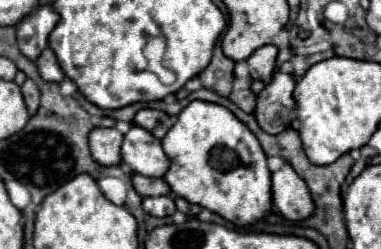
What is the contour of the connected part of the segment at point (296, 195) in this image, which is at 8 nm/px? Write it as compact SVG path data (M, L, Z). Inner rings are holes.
M285 162L277 172L271 172L273 206L287 220L305 220L311 216L313 202L303 178L299 178L289 162Z

